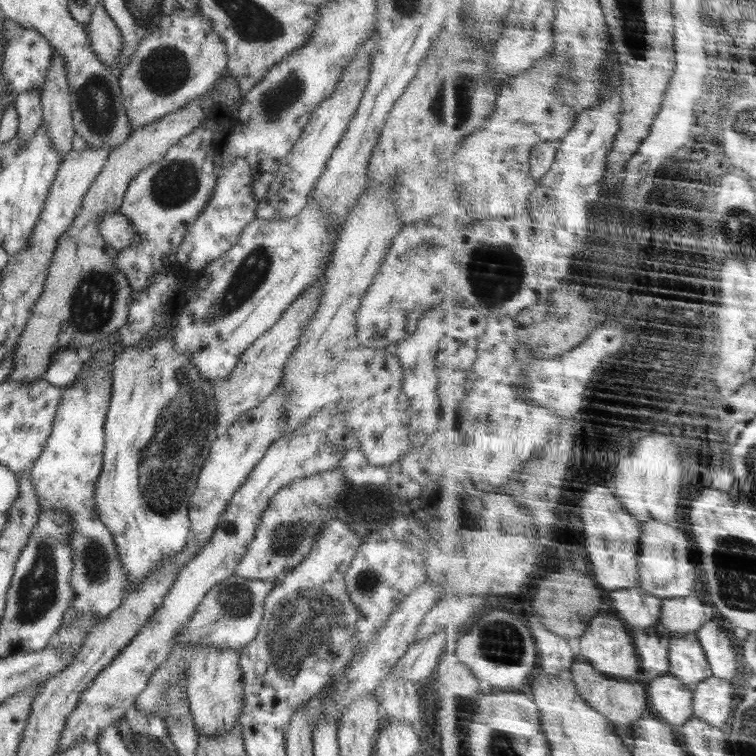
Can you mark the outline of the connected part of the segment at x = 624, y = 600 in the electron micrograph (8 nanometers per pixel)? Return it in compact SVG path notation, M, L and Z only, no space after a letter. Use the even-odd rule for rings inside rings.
M640 586L614 592L614 611L634 631L645 630L661 623L663 601Z

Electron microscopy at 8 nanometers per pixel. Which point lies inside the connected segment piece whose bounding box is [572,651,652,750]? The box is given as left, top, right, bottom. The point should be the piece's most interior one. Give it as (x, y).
(625, 702)

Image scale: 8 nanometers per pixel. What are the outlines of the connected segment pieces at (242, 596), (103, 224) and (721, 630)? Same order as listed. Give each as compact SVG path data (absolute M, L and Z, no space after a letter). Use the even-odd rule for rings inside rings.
M236 574L215 584L197 606L190 621L177 634L175 648L178 652L194 647L216 647L240 652L256 638L262 623L265 598L274 585L268 581L255 581Z
M118 211L102 216L97 227L102 238L118 251L133 246L139 239L131 220Z
M711 620L697 634L709 656L714 676L732 680L738 670L738 660L728 630L720 622Z

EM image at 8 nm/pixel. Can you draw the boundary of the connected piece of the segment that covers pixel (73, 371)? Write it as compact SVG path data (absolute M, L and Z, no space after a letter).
M57 348L49 359L43 379L58 388L68 388L83 370L84 363L76 350Z

